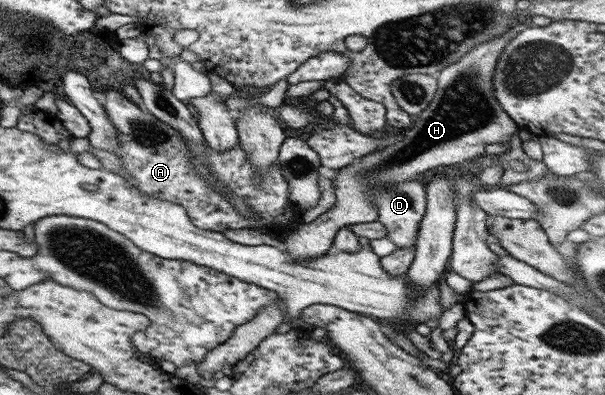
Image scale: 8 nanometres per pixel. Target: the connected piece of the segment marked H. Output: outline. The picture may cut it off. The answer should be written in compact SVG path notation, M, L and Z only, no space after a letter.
M505 34L490 41L485 41L484 44L468 51L455 63L437 72L437 89L434 98L418 114L416 121L412 122L407 129L400 131L399 137L392 142L390 141L390 145L384 146L382 150L376 150L369 155L363 156L359 161L353 161L349 165L338 169L338 175L334 175L330 179L332 181L332 193L334 193L332 206L308 223L297 222L296 227L283 239L282 250L290 252L294 258L312 258L324 254L324 252L331 250L333 235L342 226L377 220L378 210L370 200L370 192L368 192L370 187L374 187L374 185L376 187L384 187L384 185L388 187L388 185L394 185L394 183L400 183L400 181L410 181L414 175L438 166L457 169L467 161L485 154L484 145L488 145L488 143L507 144L510 137L516 133L517 125L498 105L493 97L491 87L494 65L502 49L508 43L504 38Z

